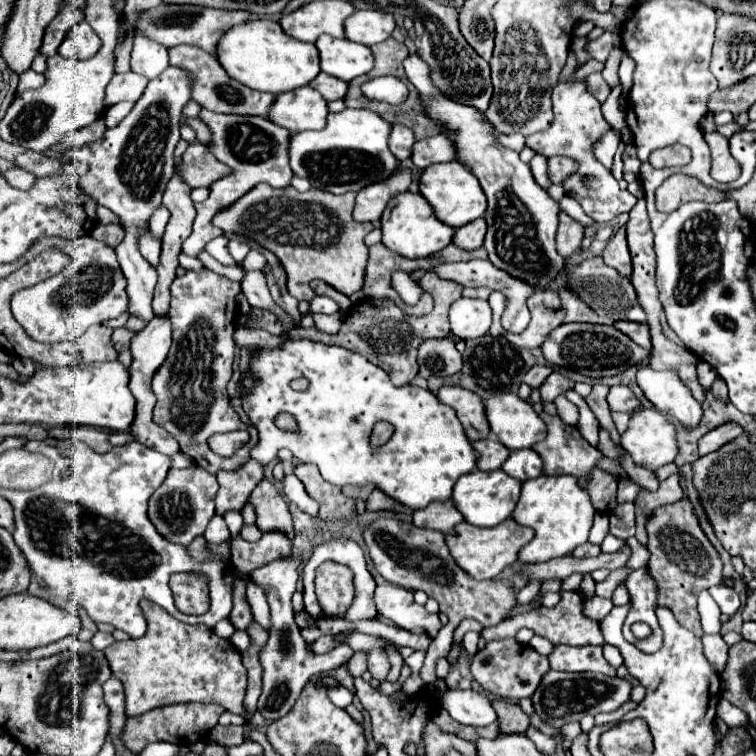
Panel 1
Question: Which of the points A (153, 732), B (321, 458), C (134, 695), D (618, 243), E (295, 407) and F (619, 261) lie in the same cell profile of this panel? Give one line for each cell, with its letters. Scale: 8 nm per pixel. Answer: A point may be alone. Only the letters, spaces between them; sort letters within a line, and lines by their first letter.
A
B E
C
D F

